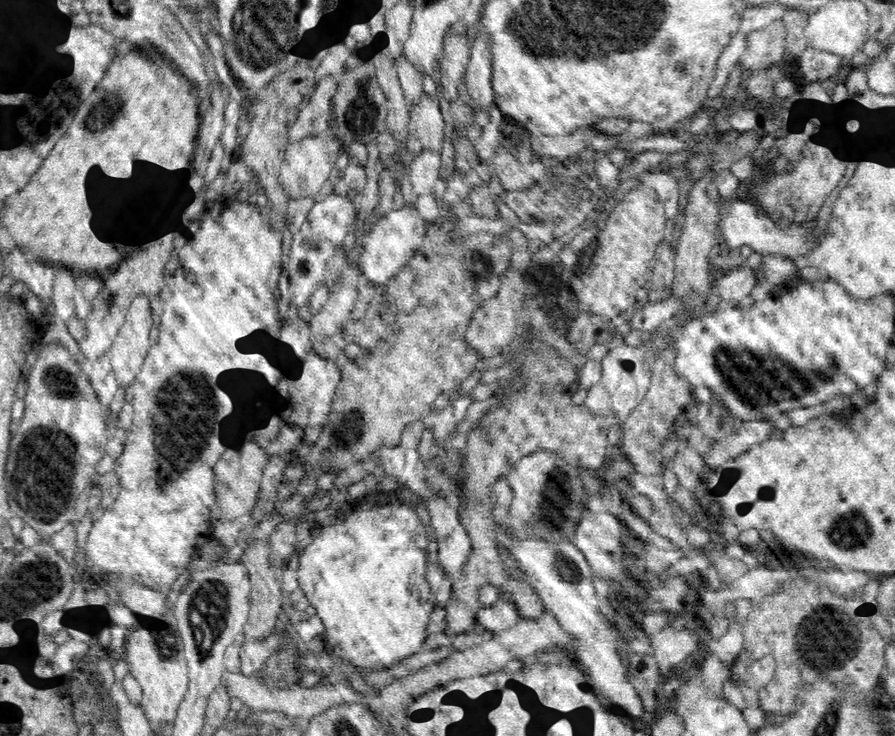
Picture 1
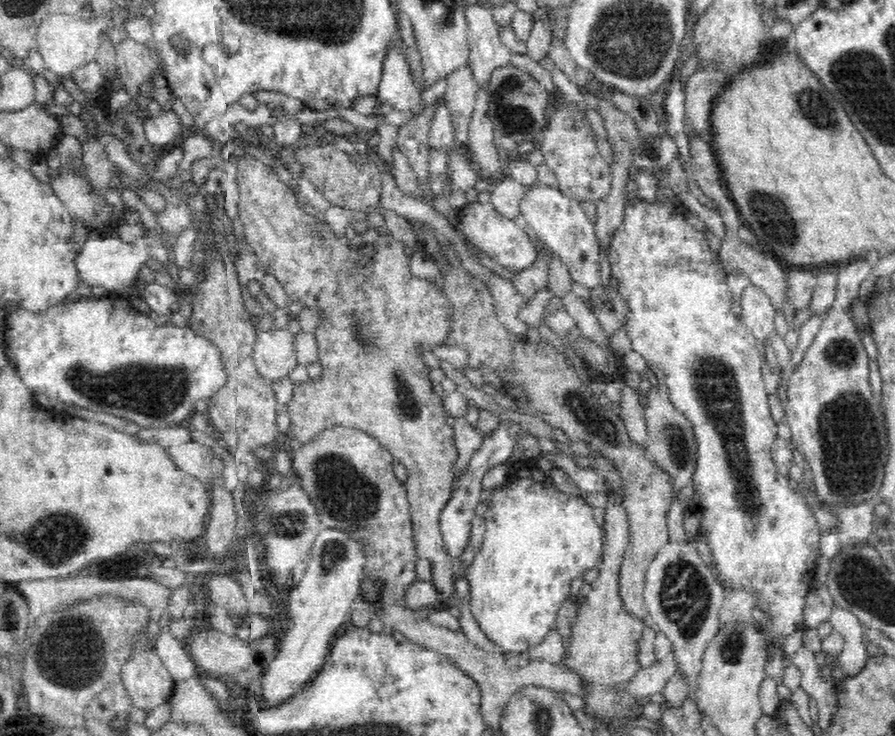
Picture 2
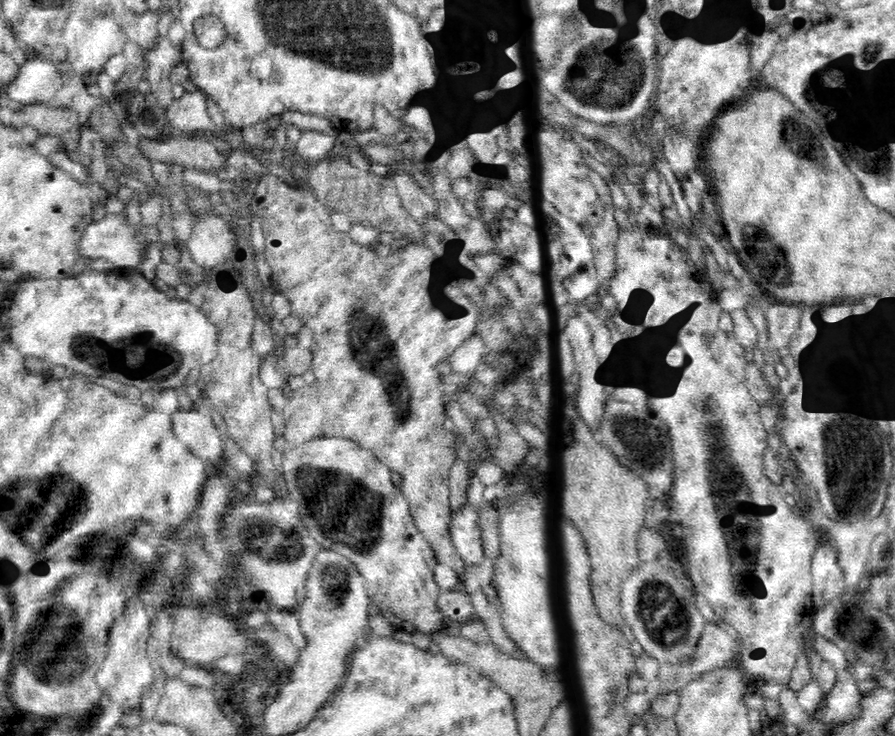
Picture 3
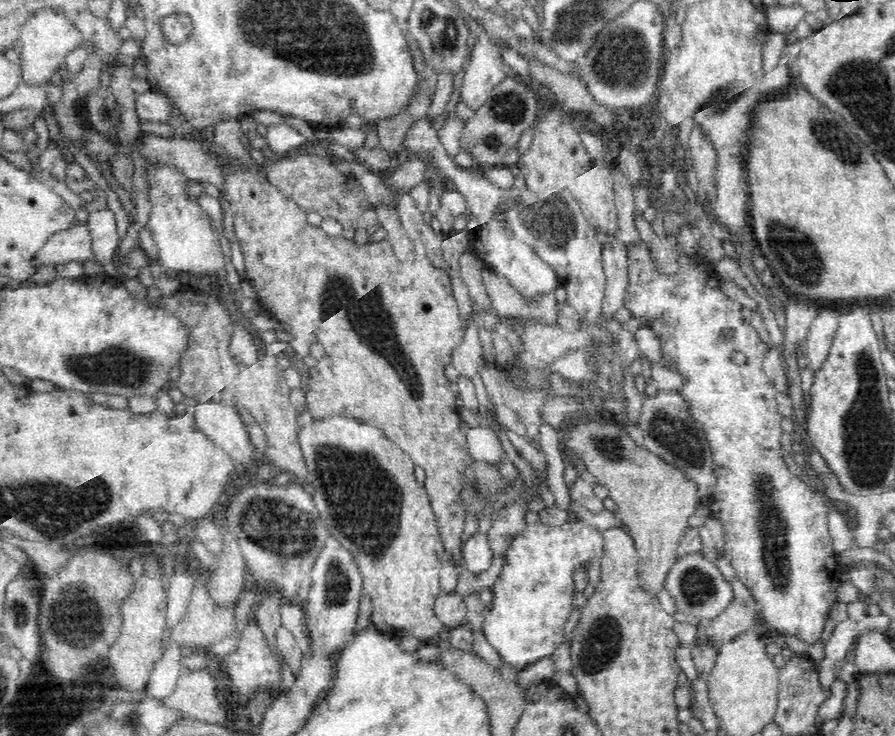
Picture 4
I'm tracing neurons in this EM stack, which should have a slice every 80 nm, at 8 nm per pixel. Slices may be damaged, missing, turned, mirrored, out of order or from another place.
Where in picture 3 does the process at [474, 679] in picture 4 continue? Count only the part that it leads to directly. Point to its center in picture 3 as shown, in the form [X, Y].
[534, 693]

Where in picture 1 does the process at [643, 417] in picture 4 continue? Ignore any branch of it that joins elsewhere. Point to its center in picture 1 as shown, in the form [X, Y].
[237, 474]

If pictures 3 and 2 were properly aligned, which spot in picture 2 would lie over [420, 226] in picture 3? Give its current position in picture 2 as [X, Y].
[395, 208]

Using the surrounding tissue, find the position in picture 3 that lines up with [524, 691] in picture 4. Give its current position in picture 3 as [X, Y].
[546, 695]

